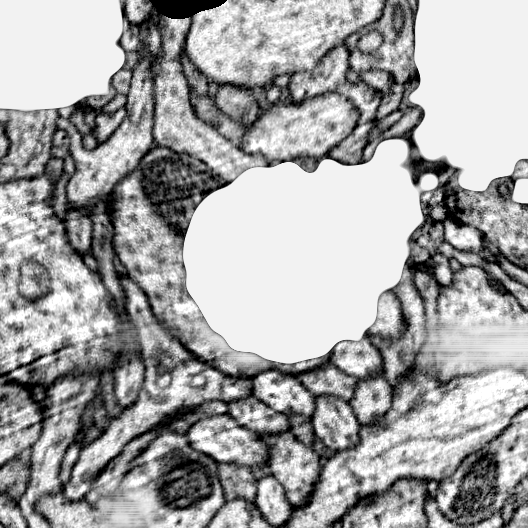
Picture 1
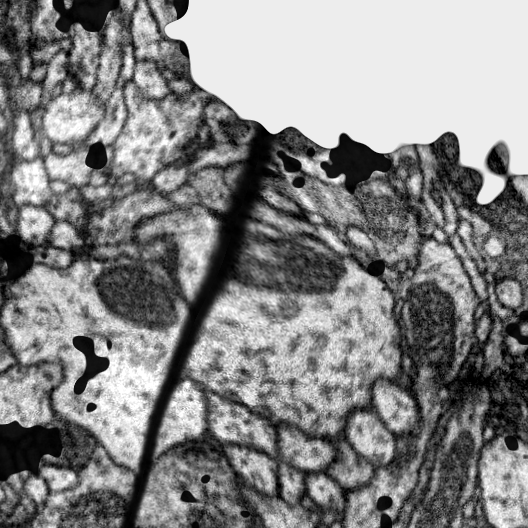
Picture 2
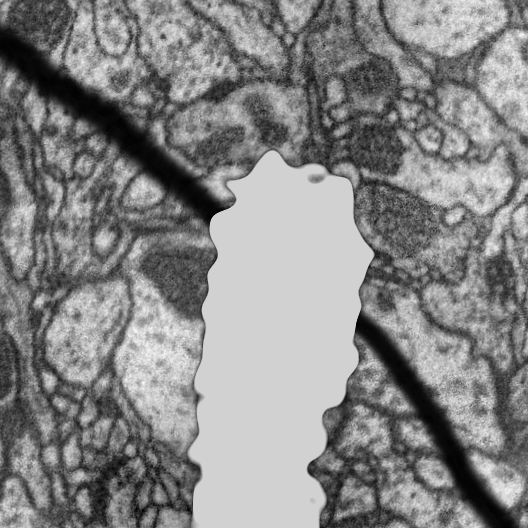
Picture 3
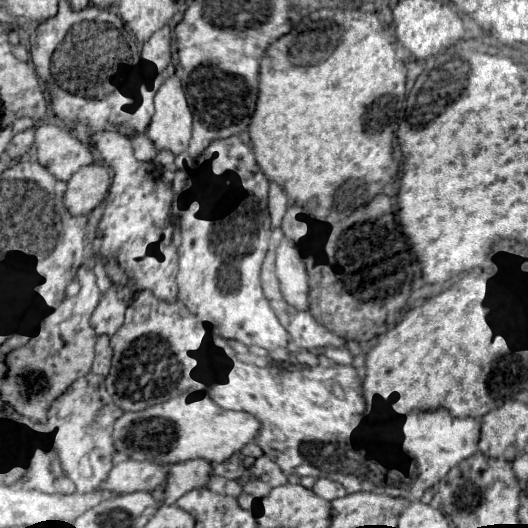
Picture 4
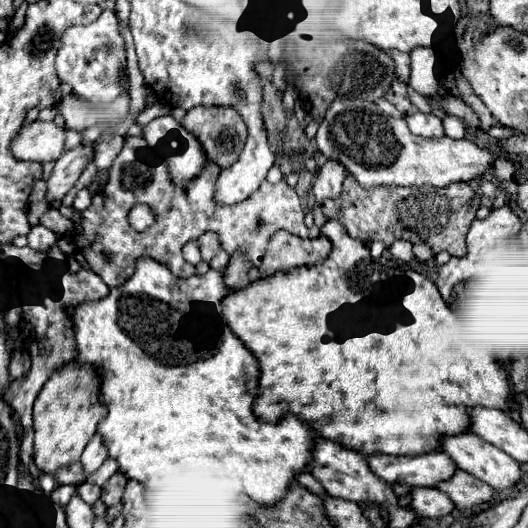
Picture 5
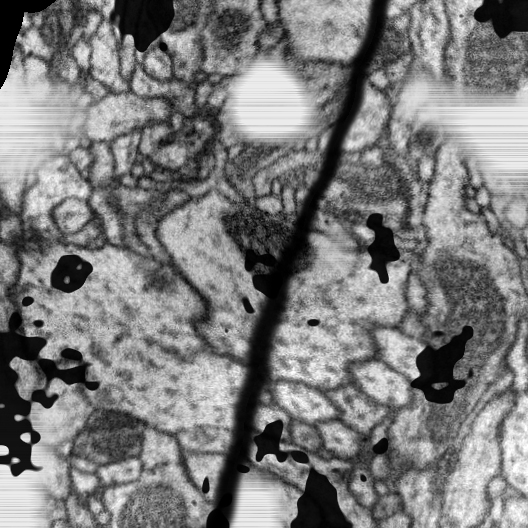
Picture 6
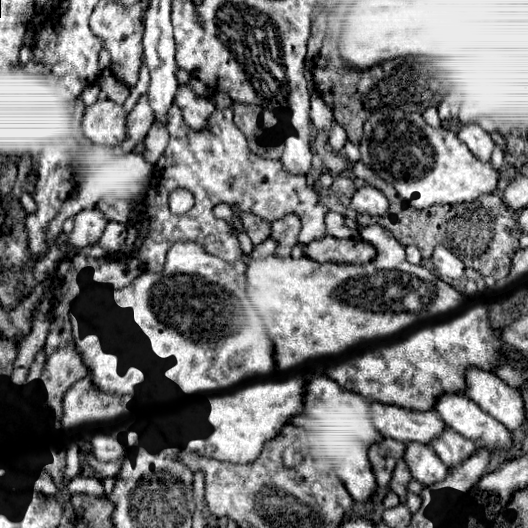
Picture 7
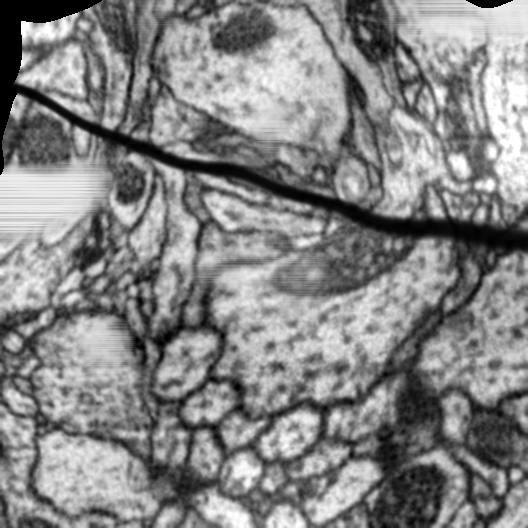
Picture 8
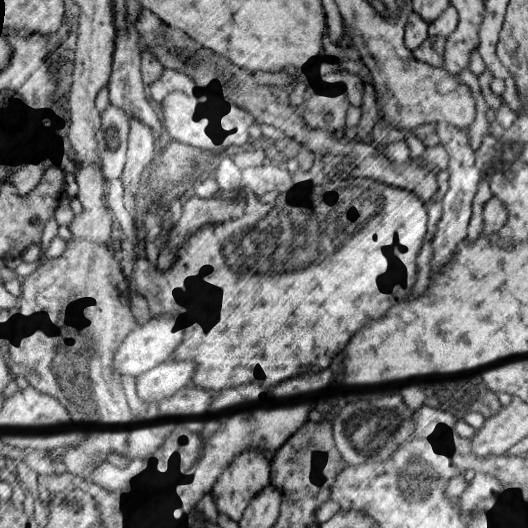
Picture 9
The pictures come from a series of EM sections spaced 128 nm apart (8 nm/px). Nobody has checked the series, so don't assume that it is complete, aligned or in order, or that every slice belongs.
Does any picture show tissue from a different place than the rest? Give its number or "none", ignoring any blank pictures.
4

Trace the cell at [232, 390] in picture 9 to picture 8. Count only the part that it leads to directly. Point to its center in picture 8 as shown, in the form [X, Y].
[293, 434]

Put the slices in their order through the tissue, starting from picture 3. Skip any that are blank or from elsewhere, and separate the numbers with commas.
3, 5, 7, 2, 6, 9, 8, 1

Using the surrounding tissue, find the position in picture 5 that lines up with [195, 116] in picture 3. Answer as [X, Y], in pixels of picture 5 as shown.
[202, 119]

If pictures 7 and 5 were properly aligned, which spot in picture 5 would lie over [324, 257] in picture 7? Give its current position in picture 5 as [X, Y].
[292, 259]

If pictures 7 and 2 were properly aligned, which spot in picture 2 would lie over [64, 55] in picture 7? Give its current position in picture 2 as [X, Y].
[23, 40]

